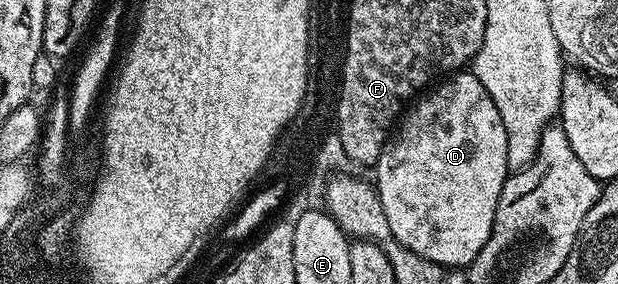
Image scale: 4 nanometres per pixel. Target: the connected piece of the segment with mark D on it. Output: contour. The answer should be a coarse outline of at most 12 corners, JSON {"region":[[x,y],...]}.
{"region":[[471,72],[417,97],[376,161],[393,238],[471,266],[510,173]]}

